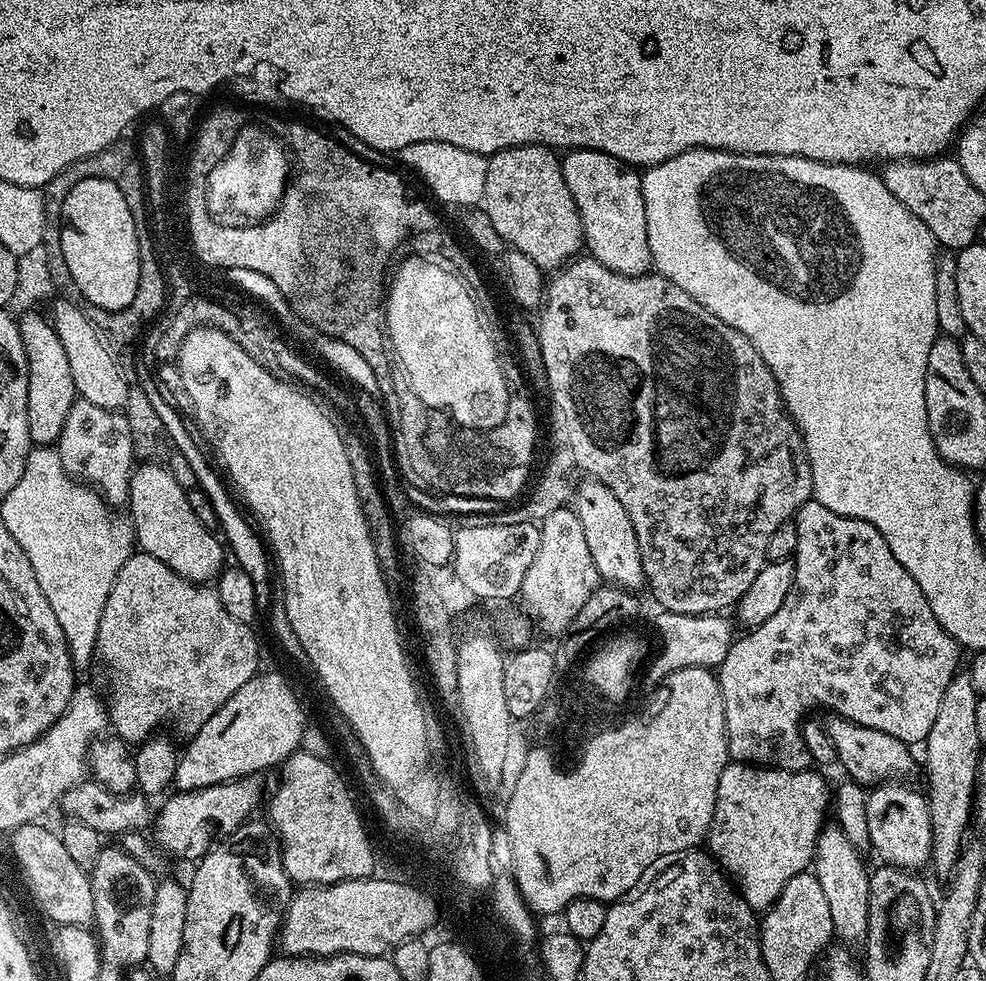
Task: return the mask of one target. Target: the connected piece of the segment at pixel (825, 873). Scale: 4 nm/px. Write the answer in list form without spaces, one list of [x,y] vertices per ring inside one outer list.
[[[825,826],[821,828],[816,843],[816,854],[814,857],[814,871],[818,883],[822,885],[822,891],[826,893],[826,903],[830,905],[830,918],[834,922],[834,936],[837,941],[844,944],[863,945],[868,936],[868,915],[870,914],[870,875],[869,865],[864,865],[860,858],[861,849],[846,838],[838,826]]]

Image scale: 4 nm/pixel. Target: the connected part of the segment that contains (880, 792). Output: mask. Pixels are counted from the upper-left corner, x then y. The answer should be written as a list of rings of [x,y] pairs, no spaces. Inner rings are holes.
[[[889,782],[875,785],[868,793],[866,802],[866,827],[870,830],[870,848],[881,856],[884,864],[892,864],[895,868],[920,870],[932,858],[932,827],[930,826],[930,810],[923,791],[915,792],[908,782]]]

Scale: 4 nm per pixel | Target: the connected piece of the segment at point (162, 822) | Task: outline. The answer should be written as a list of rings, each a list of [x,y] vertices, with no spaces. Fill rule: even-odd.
[[[259,775],[241,776],[238,780],[227,780],[214,786],[199,788],[193,792],[177,791],[165,802],[154,816],[154,844],[161,853],[185,856],[191,862],[213,847],[216,835],[227,838],[234,835],[243,825],[249,823],[252,811],[265,799],[264,784]]]

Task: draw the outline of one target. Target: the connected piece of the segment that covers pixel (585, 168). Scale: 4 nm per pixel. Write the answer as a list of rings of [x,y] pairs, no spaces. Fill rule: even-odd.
[[[578,148],[569,151],[563,157],[562,174],[566,178],[566,186],[570,186],[570,194],[574,194],[574,202],[580,211],[587,251],[598,262],[602,262],[602,266],[618,274],[649,275],[654,265],[650,254],[650,234],[646,234],[646,202],[642,198],[641,173],[633,165],[624,164],[605,152],[599,152],[593,148]]]

